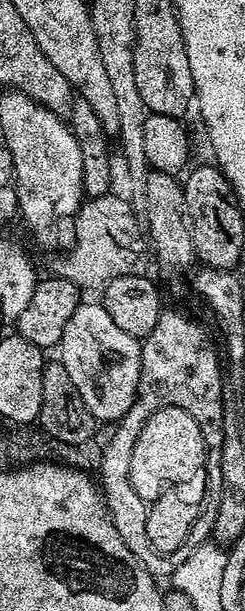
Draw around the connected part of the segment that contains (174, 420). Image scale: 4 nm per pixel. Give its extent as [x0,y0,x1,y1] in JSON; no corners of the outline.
[130,406,207,555]

